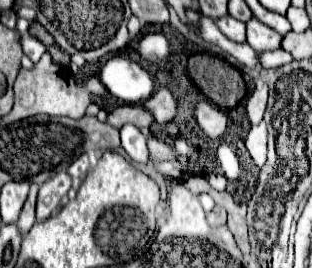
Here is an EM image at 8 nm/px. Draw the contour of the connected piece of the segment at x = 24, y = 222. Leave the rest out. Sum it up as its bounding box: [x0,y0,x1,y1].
[16,185,38,235]

